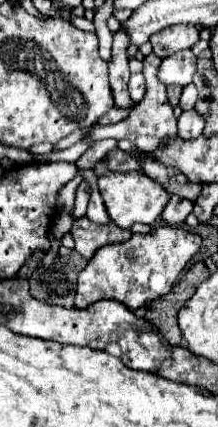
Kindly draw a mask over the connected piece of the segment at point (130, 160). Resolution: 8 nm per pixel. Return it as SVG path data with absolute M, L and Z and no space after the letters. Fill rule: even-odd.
M113 150L113 152L109 152L109 168L113 172L131 172L131 170L139 168L139 162L123 150Z

